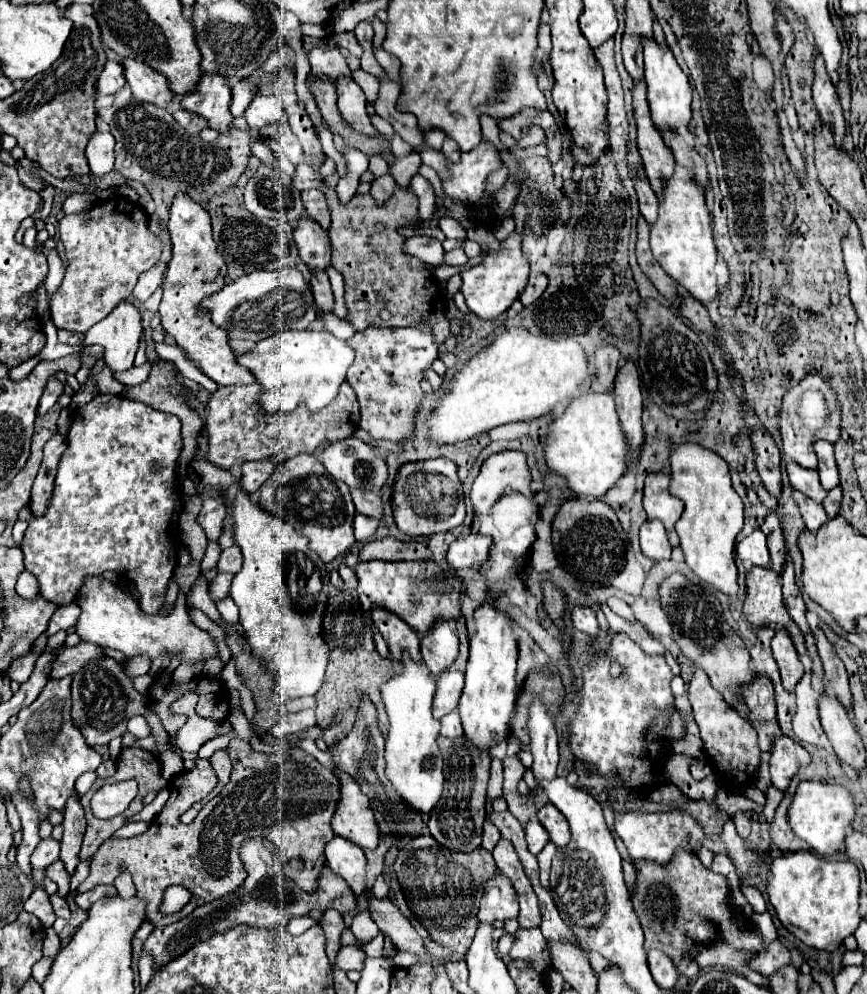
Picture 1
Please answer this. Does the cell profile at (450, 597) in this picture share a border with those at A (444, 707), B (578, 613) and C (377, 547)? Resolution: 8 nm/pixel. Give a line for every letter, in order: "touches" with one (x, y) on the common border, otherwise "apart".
A: apart
B: apart
C: touches (395, 561)

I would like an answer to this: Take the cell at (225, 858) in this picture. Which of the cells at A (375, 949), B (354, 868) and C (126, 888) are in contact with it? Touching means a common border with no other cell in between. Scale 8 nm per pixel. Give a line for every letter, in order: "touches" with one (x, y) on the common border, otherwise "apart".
A: apart
B: touches (325, 848)
C: touches (131, 879)

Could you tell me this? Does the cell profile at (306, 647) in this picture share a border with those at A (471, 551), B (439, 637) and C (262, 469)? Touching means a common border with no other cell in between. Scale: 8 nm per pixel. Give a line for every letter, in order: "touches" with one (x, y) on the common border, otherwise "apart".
A: apart
B: apart
C: touches (246, 492)

